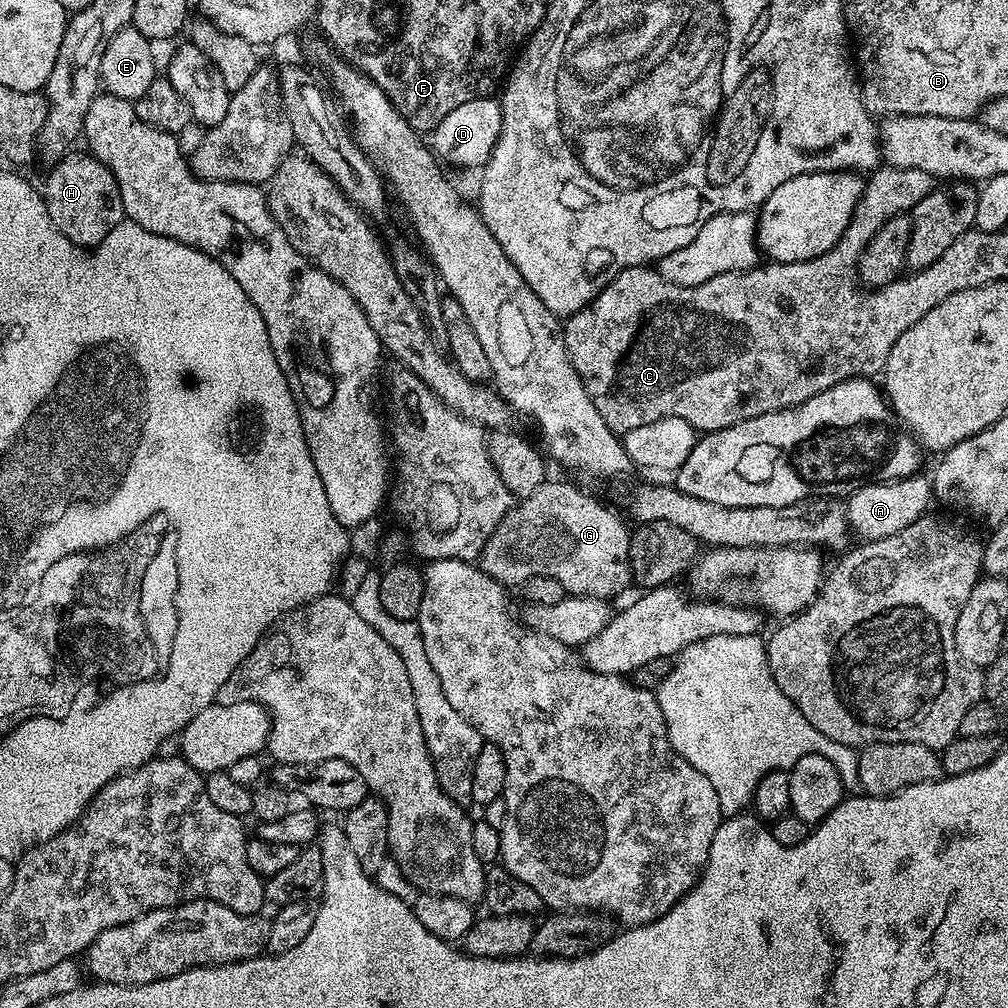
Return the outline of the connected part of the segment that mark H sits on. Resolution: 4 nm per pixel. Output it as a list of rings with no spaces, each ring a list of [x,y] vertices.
[[[84,150],[76,151],[69,151],[68,155],[47,169],[48,177],[44,180],[44,188],[42,184],[42,195],[54,226],[58,226],[70,242],[79,244],[81,248],[91,248],[101,244],[114,226],[125,219],[122,194],[114,174],[110,174],[99,158]]]

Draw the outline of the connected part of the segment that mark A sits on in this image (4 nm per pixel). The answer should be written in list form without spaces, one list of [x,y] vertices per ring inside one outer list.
[[[924,474],[907,476],[901,480],[887,480],[881,484],[864,484],[857,492],[847,497],[848,526],[860,535],[861,541],[890,538],[898,530],[906,530],[910,522],[929,511],[928,503],[933,503],[934,493],[929,477]]]

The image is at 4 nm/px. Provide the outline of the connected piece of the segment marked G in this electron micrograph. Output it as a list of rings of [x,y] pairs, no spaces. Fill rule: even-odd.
[[[551,480],[540,484],[534,494],[523,497],[502,518],[502,522],[498,522],[480,550],[478,566],[505,586],[522,586],[526,578],[546,574],[546,578],[558,578],[570,596],[597,596],[600,600],[608,600],[626,591],[628,583],[631,585],[634,580],[632,566],[628,562],[629,525],[624,525],[606,505],[599,504],[582,489]]]

